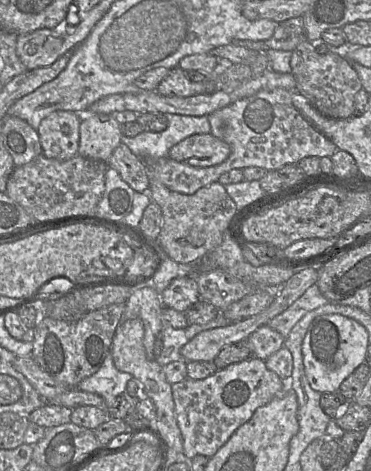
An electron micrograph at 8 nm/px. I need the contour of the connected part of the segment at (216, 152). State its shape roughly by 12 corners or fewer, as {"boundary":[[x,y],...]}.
{"boundary":[[207,134],[191,135],[168,157],[194,167],[224,162],[230,146]]}

